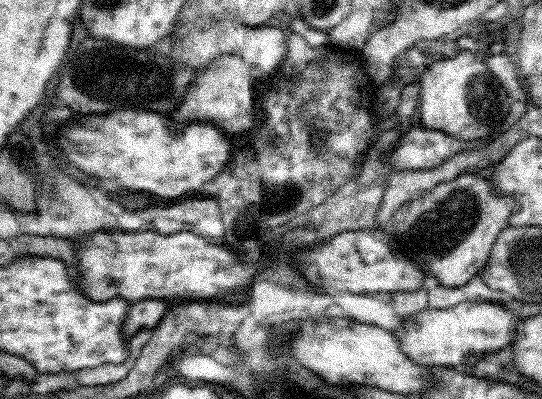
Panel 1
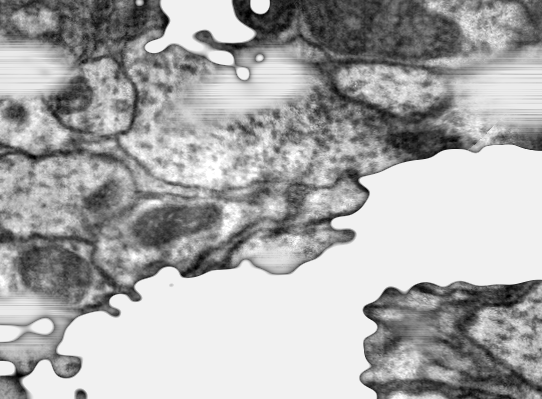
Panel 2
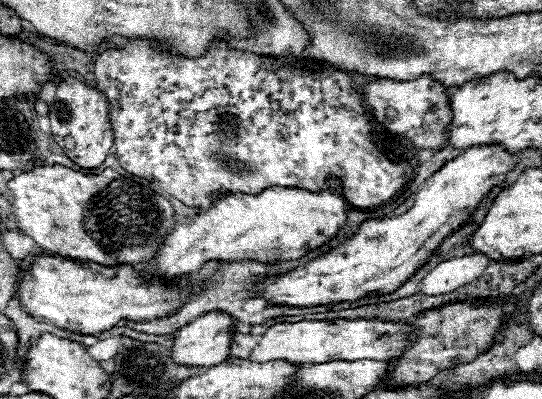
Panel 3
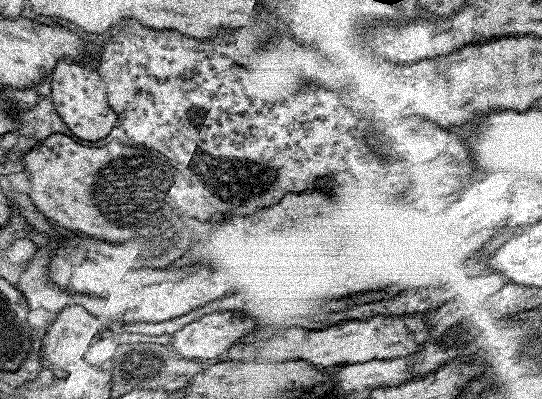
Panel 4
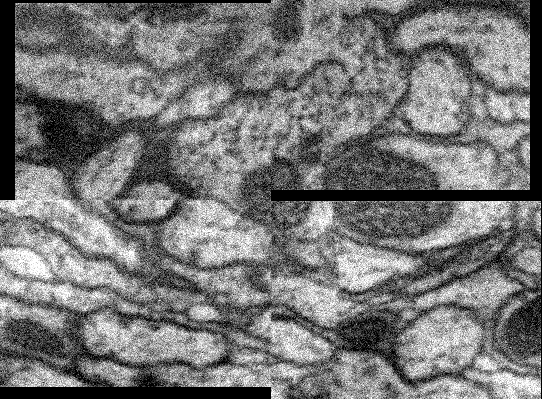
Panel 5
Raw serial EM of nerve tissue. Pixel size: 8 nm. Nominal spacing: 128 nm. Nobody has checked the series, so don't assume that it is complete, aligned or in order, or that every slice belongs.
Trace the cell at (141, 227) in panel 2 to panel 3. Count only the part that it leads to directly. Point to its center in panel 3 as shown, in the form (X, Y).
(279, 227)

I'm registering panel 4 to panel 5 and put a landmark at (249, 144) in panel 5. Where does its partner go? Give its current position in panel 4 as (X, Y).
(277, 128)

